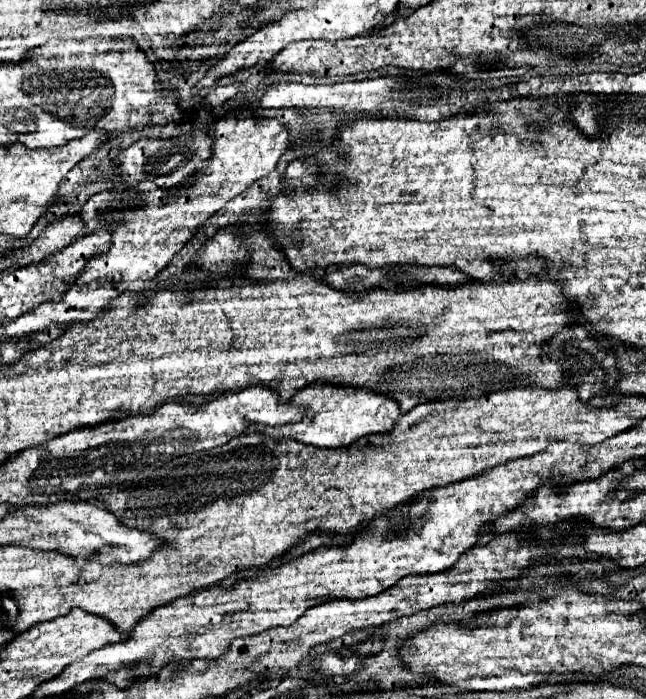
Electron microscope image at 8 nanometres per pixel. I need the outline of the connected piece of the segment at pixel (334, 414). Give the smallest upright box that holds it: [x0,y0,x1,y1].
[253,383,403,447]

